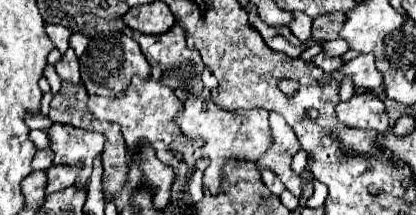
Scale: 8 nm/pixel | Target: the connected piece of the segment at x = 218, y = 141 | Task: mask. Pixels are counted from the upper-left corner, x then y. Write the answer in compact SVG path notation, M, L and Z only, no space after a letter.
M204 88L200 96L188 94L184 108L176 116L176 126L188 138L200 140L204 144L202 150L210 158L210 164L204 170L204 184L212 194L220 192L220 182L222 182L222 170L220 168L222 168L224 160L238 158L238 160L256 162L272 146L266 110L234 110L234 112L222 110L212 102L208 88Z

